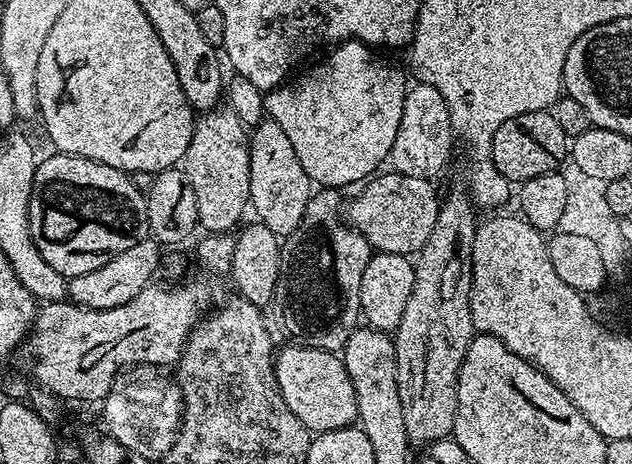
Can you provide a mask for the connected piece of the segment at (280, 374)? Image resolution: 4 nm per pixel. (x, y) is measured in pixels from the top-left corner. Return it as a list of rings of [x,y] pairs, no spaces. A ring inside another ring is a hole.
[[[286,345],[277,352],[274,360],[274,376],[278,382],[280,393],[284,397],[284,405],[296,413],[298,420],[306,426],[311,433],[323,431],[335,431],[351,426],[357,420],[356,393],[352,389],[352,380],[348,377],[346,367],[341,358],[333,351],[321,351],[315,347],[299,347],[297,345]]]

